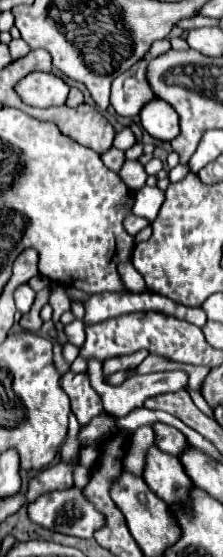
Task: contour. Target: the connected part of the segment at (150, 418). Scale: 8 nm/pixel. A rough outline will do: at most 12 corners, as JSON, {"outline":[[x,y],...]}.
{"outline":[[138,408],[118,420],[118,428],[134,432],[140,426],[166,422],[174,428],[180,420],[172,414]]}

